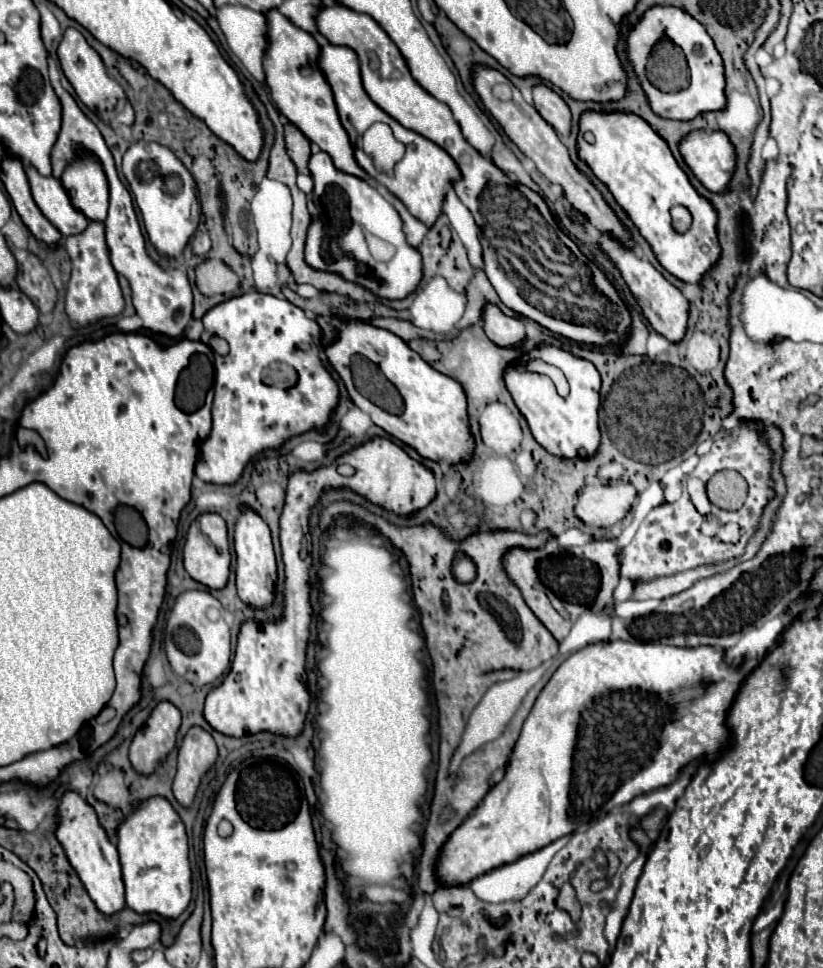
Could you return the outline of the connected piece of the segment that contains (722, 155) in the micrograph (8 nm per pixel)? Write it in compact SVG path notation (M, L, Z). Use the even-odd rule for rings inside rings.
M691 131L681 141L681 153L695 177L709 191L727 191L737 169L737 155L723 131Z

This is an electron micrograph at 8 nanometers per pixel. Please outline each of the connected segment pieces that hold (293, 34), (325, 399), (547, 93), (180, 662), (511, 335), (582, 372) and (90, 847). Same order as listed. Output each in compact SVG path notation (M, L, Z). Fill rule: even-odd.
M271 9L267 13L267 21L269 21L269 35L267 35L269 47L265 53L263 69L265 69L265 81L271 89L273 103L295 127L299 127L303 131L303 135L309 141L313 141L315 145L321 147L321 151L327 151L331 155L331 159L333 159L335 167L339 167L339 171L355 175L359 179L369 179L367 173L355 161L349 135L343 129L339 115L337 115L333 91L331 91L323 71L317 67L321 47L307 31L295 27L277 9Z
M245 293L241 297L233 297L217 307L213 307L203 317L203 335L201 341L209 341L213 335L225 339L229 343L229 355L215 355L214 399L212 405L211 435L201 443L201 459L195 467L195 475L207 483L215 485L233 485L241 479L247 463L269 449L281 449L291 437L303 435L307 431L323 433L327 423L331 421L337 405L339 405L339 385L325 369L321 361L321 327L317 321L309 319L299 307L289 303L287 299L277 299L267 293ZM265 363L289 363L299 373L299 379L283 379L287 387L293 389L275 389L263 385Z
M537 85L533 89L533 101L535 109L541 113L541 117L563 137L571 135L571 111L567 103L549 87Z
M185 591L177 597L165 625L165 653L177 675L195 687L211 685L231 665L231 635L221 617L223 605L207 591Z
M487 305L483 313L483 329L487 337L499 347L521 347L527 333L519 319L503 315L495 305Z
M543 345L543 347L531 351L527 355L539 357L541 361L561 369L563 375L569 381L569 387L571 387L569 397L563 399L563 397L557 395L555 385L551 383L551 379L533 379L533 377L543 377L543 375L529 373L529 371L523 371L523 369L521 371L509 369L505 373L507 389L513 397L513 401L517 403L519 411L527 419L535 441L539 445L543 445L549 453L553 453L557 457L563 457L563 459L595 457L595 453L599 449L599 443L601 443L601 431L599 431L601 375L599 375L599 371L593 367L593 363L589 363L585 359L579 359L579 357L573 357L571 353L567 353L563 349L557 349L553 345Z
M65 793L59 805L59 819L61 821L57 827L57 839L61 841L67 853L67 859L71 861L85 889L89 891L89 897L93 899L97 909L103 915L115 915L123 911L125 909L125 887L123 887L117 847L107 839L103 827L97 821L95 811L77 793Z

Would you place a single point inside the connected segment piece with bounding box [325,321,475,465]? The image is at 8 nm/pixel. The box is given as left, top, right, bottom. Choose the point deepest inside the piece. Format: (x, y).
(435, 423)

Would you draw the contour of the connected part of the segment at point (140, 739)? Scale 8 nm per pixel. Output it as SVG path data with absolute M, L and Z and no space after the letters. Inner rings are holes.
M159 703L147 725L135 735L129 747L129 761L135 771L155 771L163 759L175 749L177 731L181 727L181 715L175 705Z

